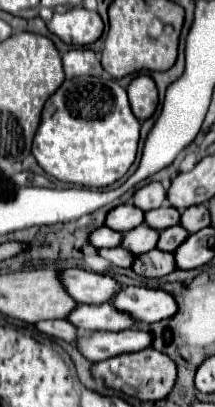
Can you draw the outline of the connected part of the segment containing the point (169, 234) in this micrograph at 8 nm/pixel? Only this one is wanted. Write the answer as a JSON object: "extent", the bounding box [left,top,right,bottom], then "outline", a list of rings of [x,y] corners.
{"extent":[158,226,188,252],"outline":[[[172,226],[172,228],[166,228],[160,232],[160,240],[158,240],[158,250],[164,250],[164,252],[174,252],[184,240],[188,238],[188,232],[186,228],[182,226]]]}

